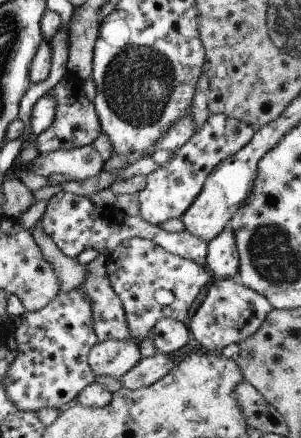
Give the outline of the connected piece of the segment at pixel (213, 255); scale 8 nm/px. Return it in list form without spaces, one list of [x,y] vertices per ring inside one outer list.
[[[223,228],[213,240],[206,243],[205,267],[217,278],[231,278],[237,274],[238,254],[233,232]]]

